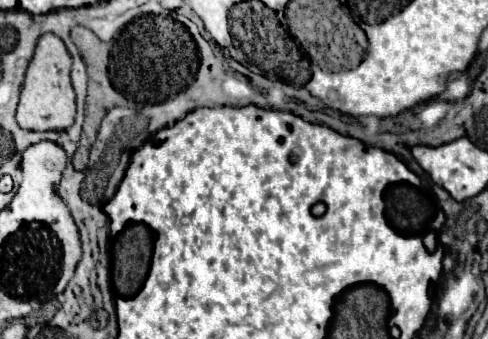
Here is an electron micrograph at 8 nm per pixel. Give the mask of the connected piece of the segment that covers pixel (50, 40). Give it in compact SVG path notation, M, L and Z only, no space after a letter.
M46 33L40 37L34 59L28 65L26 79L20 91L20 103L16 121L22 129L28 131L66 131L74 123L76 115L76 101L74 101L74 89L70 83L70 69L72 69L72 57L66 51L62 39L58 39L52 33Z

